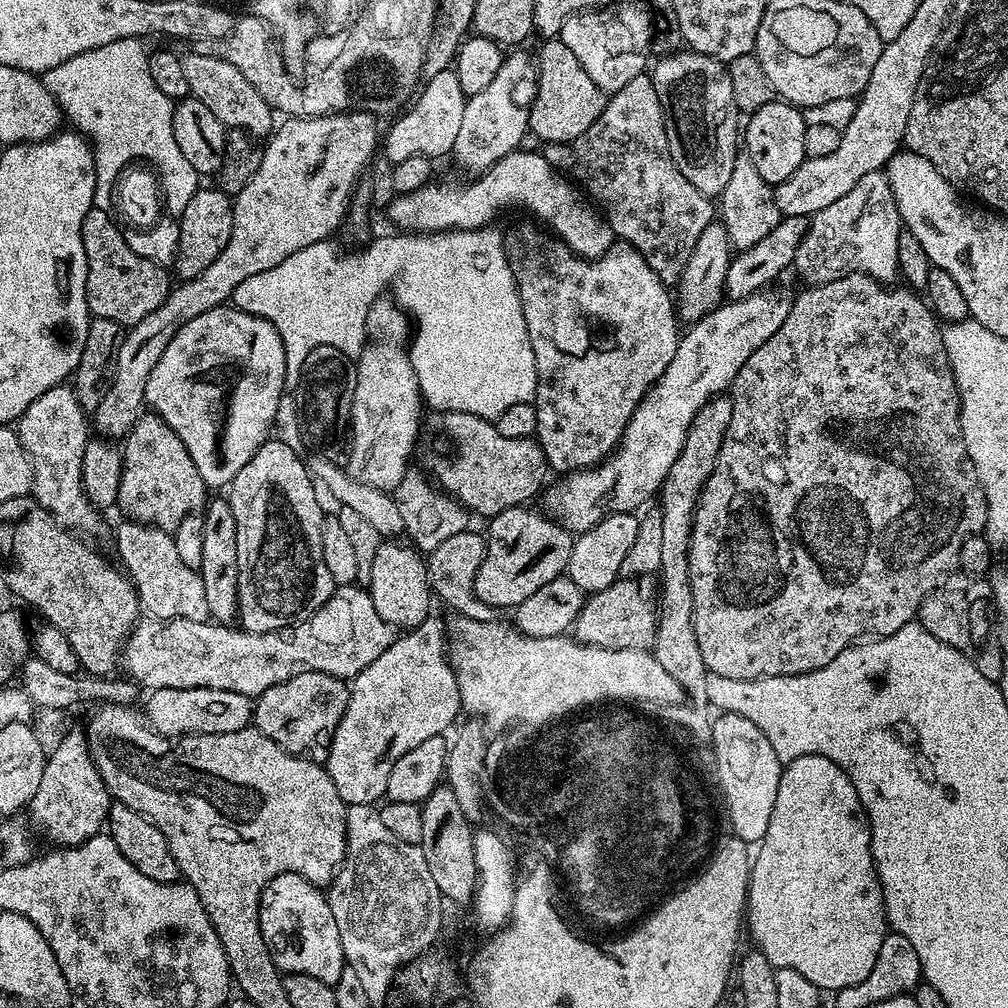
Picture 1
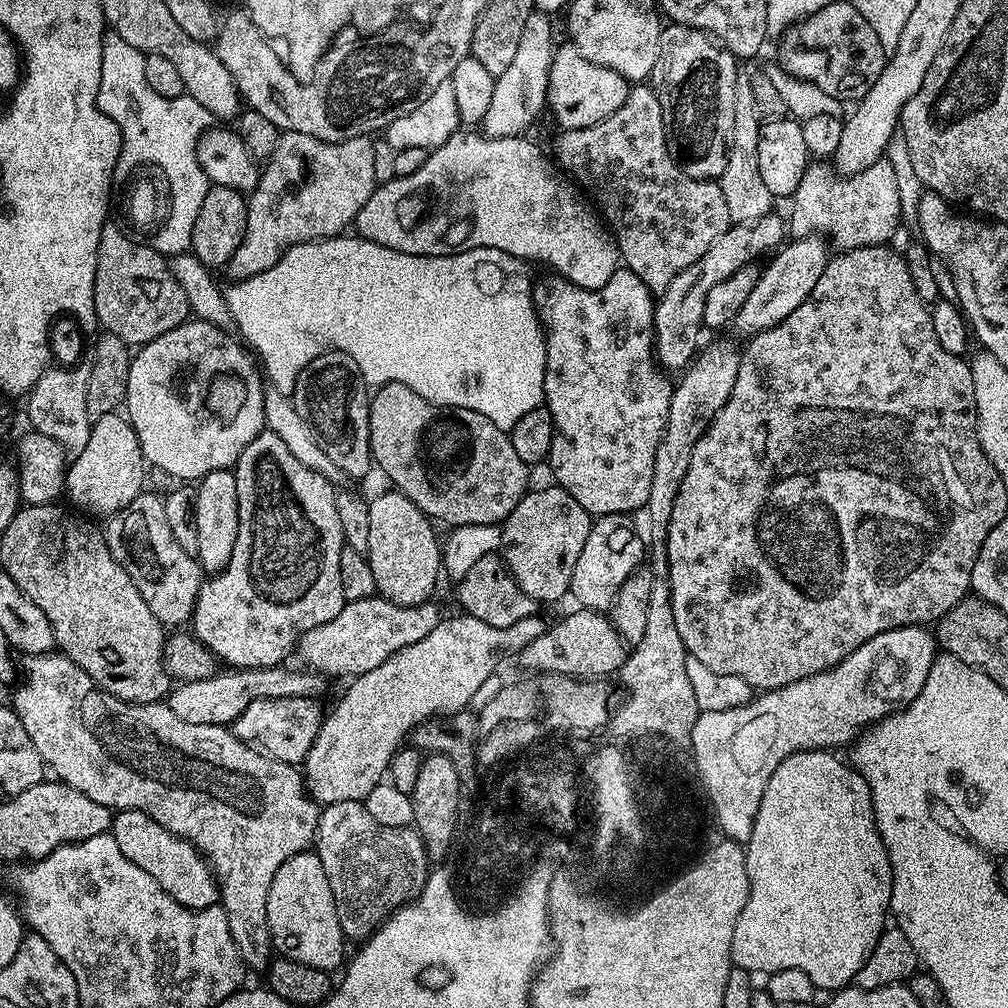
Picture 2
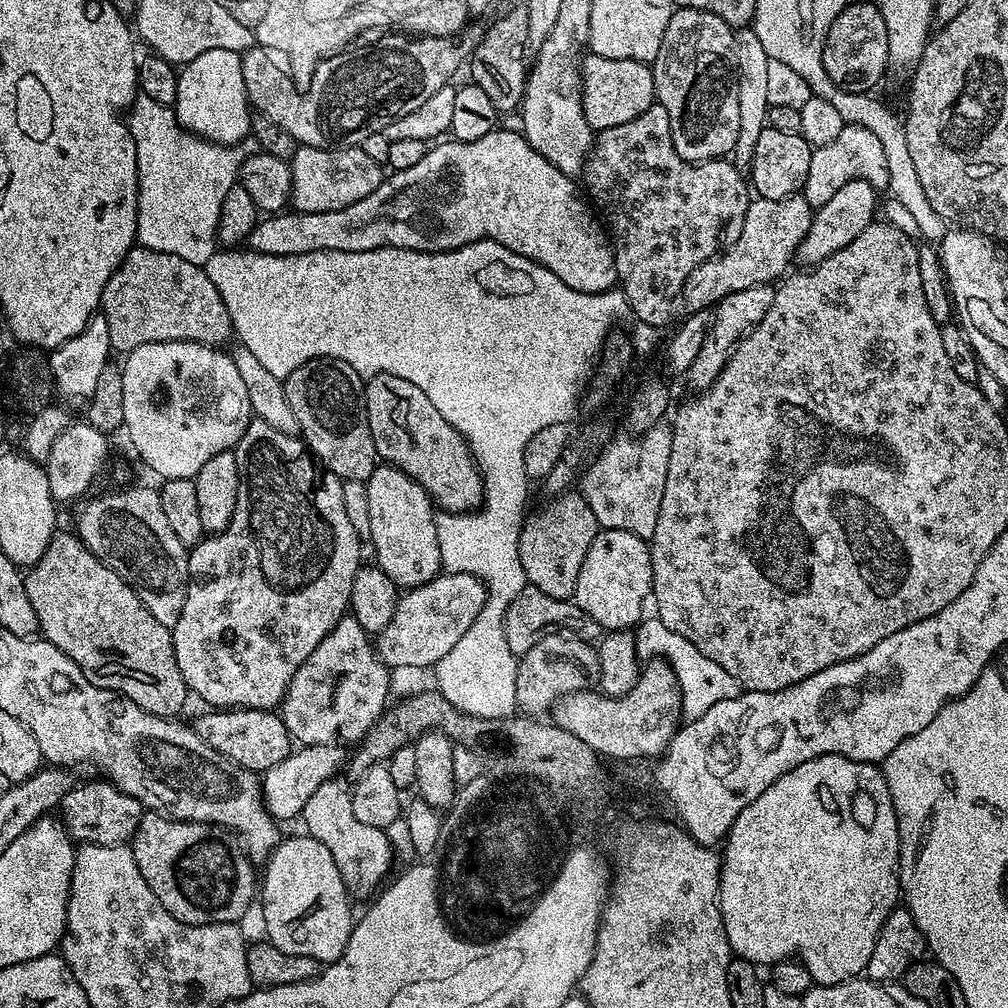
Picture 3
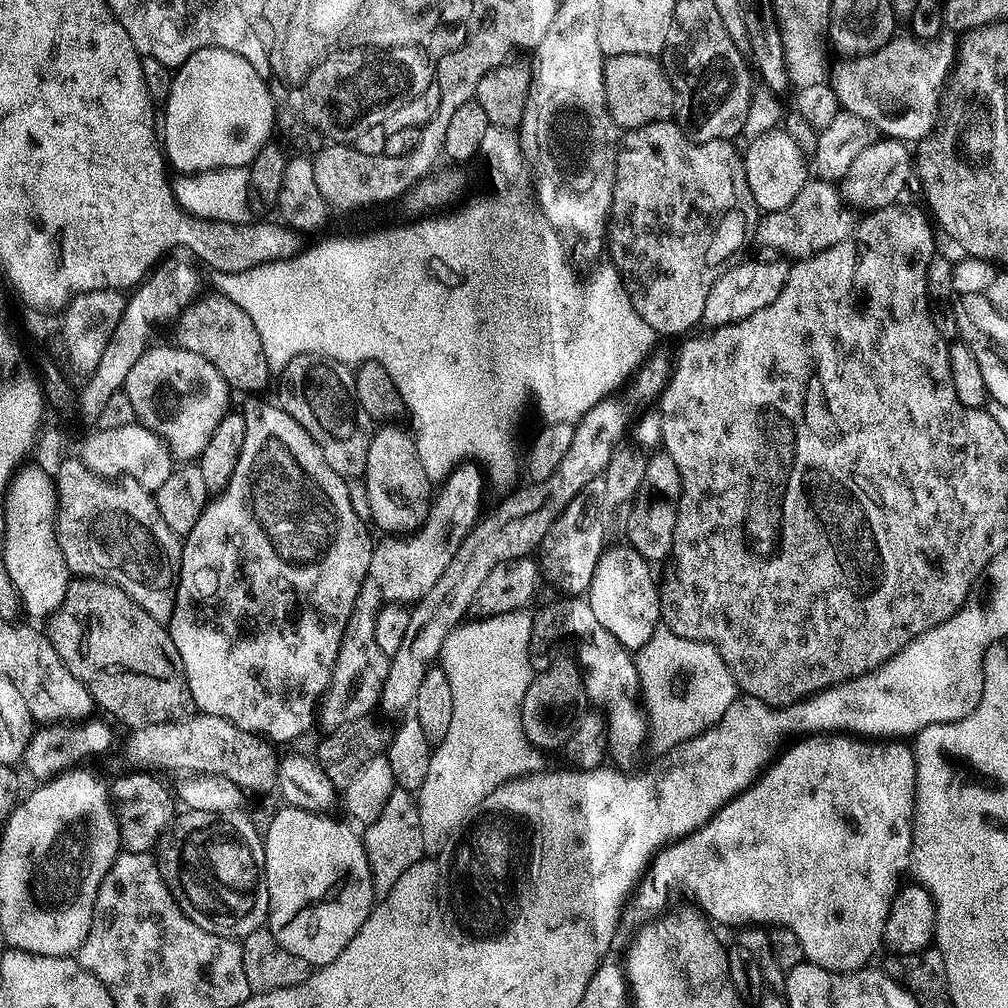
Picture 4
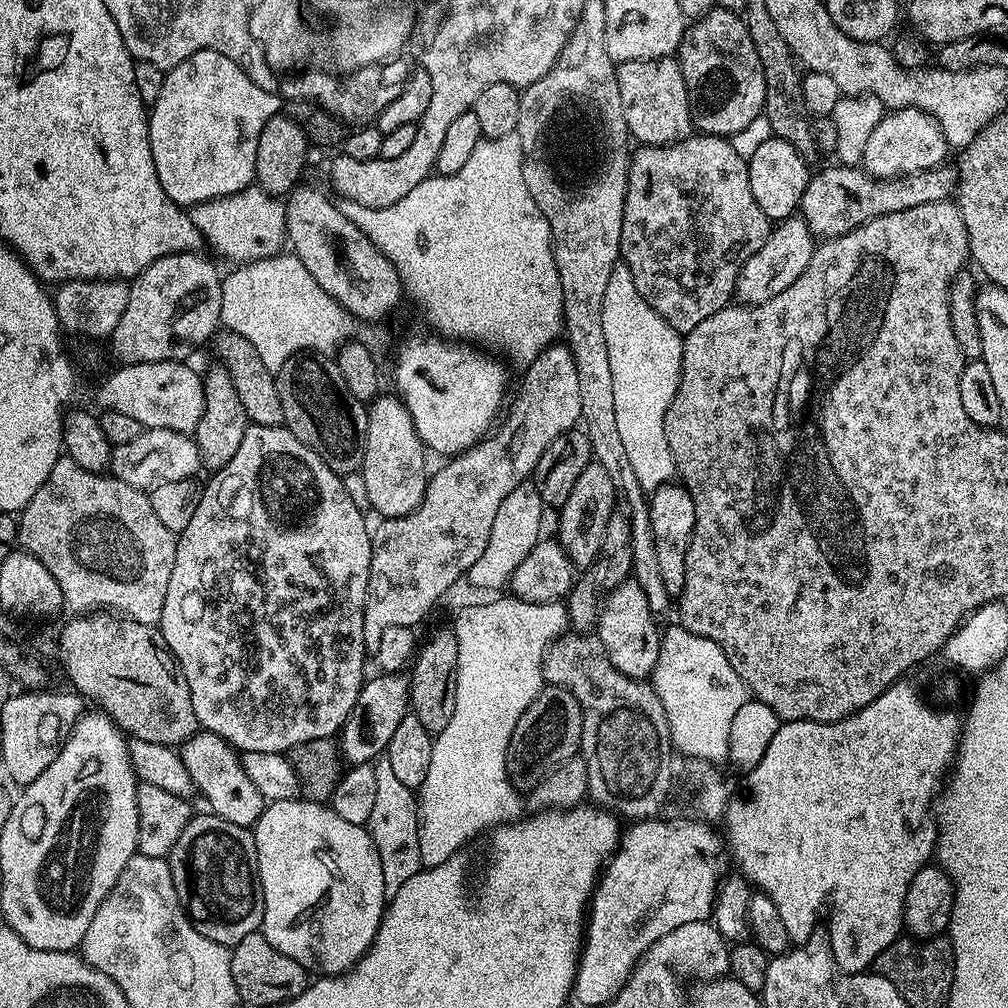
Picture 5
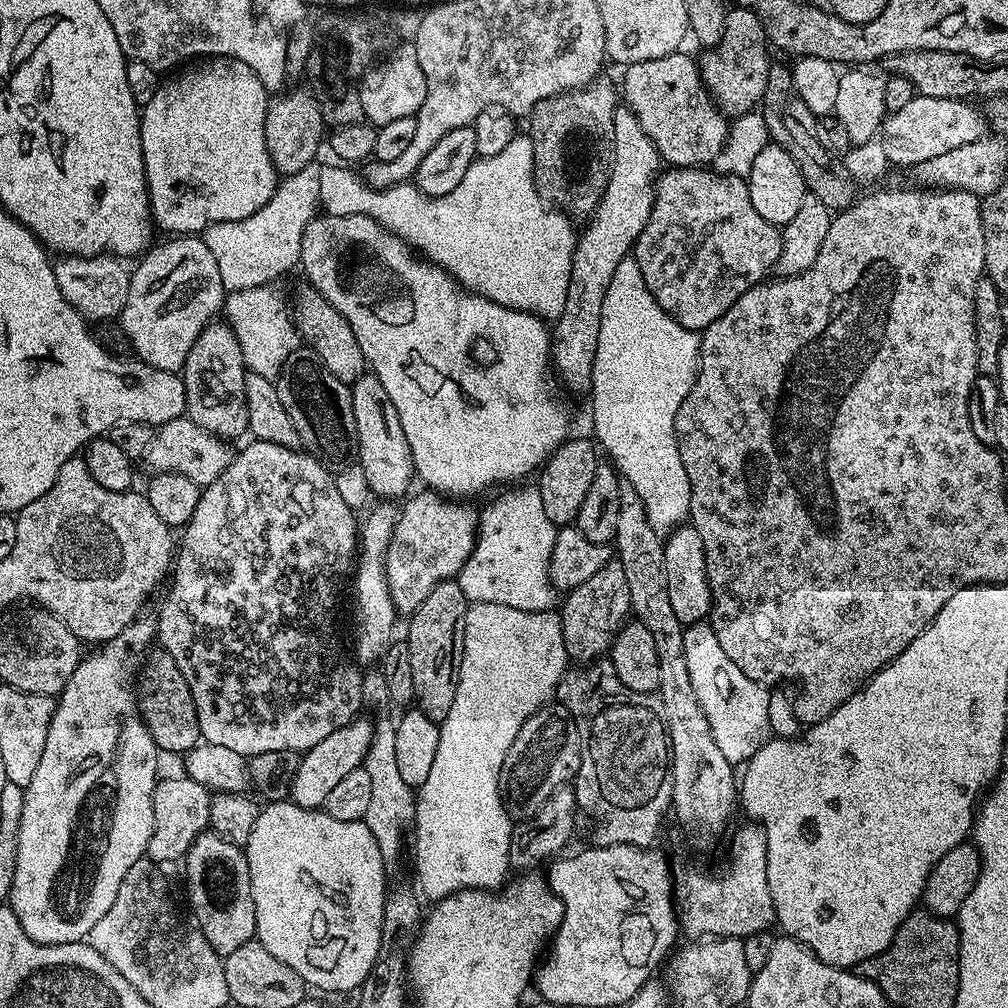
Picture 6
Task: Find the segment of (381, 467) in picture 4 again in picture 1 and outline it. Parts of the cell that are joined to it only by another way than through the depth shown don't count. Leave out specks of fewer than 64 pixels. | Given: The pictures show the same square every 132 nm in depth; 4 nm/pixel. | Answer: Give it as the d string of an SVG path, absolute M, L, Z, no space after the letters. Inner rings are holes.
M382 542L378 546L378 554L374 554L374 566L370 566L366 591L374 602L374 610L378 610L387 624L396 630L407 630L418 627L428 619L433 611L434 593L428 582L425 557L411 543L396 543L400 542Z

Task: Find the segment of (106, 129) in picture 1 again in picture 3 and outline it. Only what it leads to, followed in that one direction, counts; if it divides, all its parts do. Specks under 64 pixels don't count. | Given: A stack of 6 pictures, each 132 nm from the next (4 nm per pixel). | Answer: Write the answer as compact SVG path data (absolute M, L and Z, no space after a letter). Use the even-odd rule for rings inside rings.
M137 95L126 112L138 162L136 238L139 247L178 254L186 262L203 264L218 250L216 231L226 194L237 187L242 172L239 147L213 143L181 128L175 111L154 98Z

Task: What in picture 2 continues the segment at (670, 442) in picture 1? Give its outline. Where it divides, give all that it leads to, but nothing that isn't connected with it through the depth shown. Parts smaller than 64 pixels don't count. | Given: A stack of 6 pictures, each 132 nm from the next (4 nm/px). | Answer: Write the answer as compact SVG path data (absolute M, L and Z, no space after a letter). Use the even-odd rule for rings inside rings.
M819 235L801 236L791 242L785 243L767 261L768 265L763 265L754 290L750 290L750 298L746 298L746 302L742 302L742 310L738 310L734 328L744 338L751 338L756 333L778 326L778 322L790 318L790 314L794 314L794 310L798 310L798 306L802 306L802 302L810 298L810 290L814 290L818 278L822 278L822 270L826 270L830 248Z

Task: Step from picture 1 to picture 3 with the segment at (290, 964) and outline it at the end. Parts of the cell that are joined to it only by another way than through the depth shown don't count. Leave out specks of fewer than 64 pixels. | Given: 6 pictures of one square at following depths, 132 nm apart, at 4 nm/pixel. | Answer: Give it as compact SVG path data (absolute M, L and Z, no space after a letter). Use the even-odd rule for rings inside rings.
M307 834L292 836L289 840L287 837L272 849L266 867L262 872L258 904L264 907L267 943L286 950L286 954L306 954L306 958L321 962L336 960L346 950L354 915L349 890L342 882L330 850Z

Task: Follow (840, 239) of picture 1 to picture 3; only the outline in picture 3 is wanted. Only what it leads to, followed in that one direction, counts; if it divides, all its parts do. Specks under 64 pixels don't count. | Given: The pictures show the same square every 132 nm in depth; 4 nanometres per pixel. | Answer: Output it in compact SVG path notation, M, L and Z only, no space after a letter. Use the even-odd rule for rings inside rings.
M845 124L838 138L833 138L828 145L821 148L813 148L810 174L806 174L802 194L813 209L818 209L827 200L834 198L838 189L851 180L865 180L877 190L887 189L887 164L885 151L882 150L882 143L877 135L864 129L862 125Z

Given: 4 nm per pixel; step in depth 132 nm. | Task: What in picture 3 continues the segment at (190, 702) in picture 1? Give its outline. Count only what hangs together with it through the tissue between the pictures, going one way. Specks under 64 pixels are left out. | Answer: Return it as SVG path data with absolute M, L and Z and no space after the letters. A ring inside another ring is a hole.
M345 614L332 633L302 662L278 709L297 745L336 744L339 736L359 742L386 711L388 700L388 665L382 663L369 633L350 614Z

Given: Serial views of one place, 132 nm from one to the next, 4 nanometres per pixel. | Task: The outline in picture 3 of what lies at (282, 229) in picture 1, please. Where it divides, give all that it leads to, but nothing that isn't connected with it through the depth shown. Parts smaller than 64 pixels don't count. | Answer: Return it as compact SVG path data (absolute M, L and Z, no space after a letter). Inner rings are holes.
M357 146L355 148L297 147L290 161L292 165L291 207L297 212L325 212L342 210L350 202L374 194L382 179L382 166Z

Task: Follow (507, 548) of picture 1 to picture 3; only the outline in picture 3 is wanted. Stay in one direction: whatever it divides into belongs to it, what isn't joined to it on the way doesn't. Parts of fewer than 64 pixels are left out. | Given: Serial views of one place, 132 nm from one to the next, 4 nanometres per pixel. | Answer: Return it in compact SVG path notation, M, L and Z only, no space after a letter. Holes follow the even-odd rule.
M569 490L553 500L556 501L549 508L525 519L524 527L520 529L518 554L531 587L542 590L542 594L550 594L550 598L572 600L578 586L578 570L582 570L582 558L586 558L590 542L594 542L598 525L594 510L590 510L579 491Z

